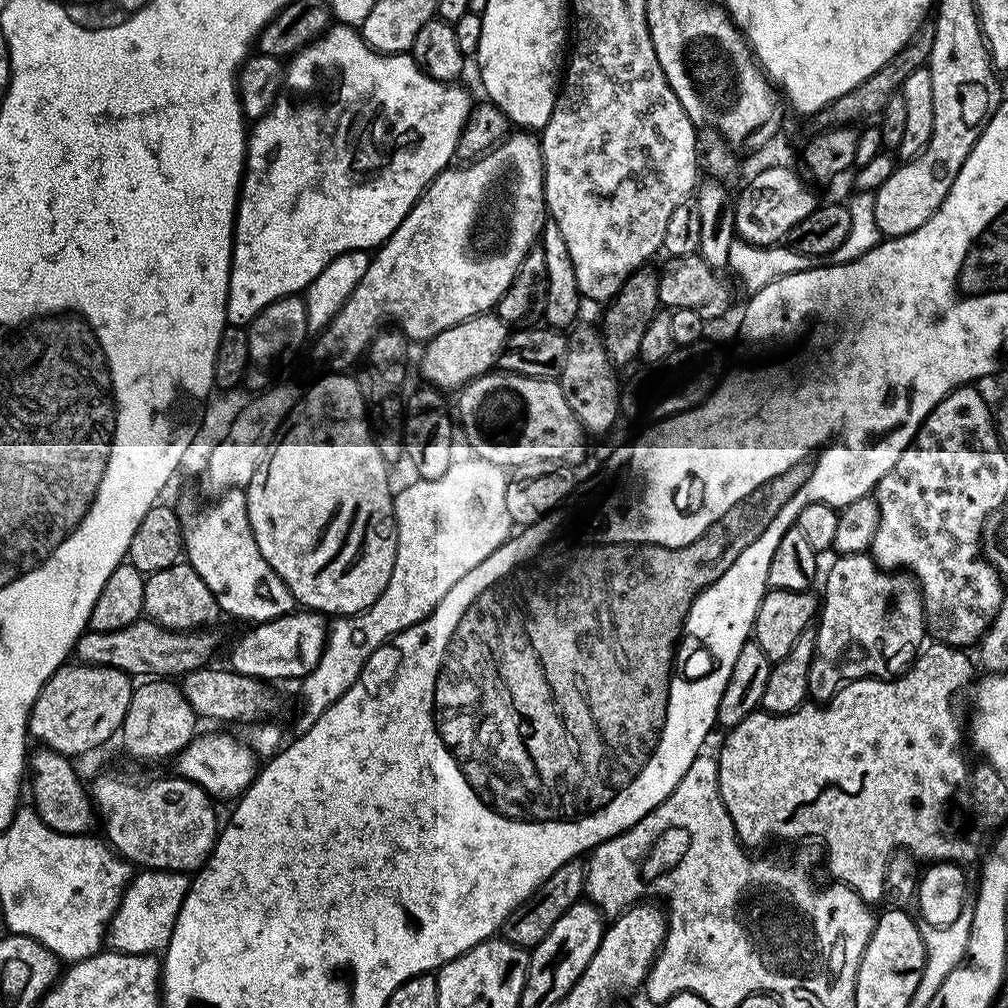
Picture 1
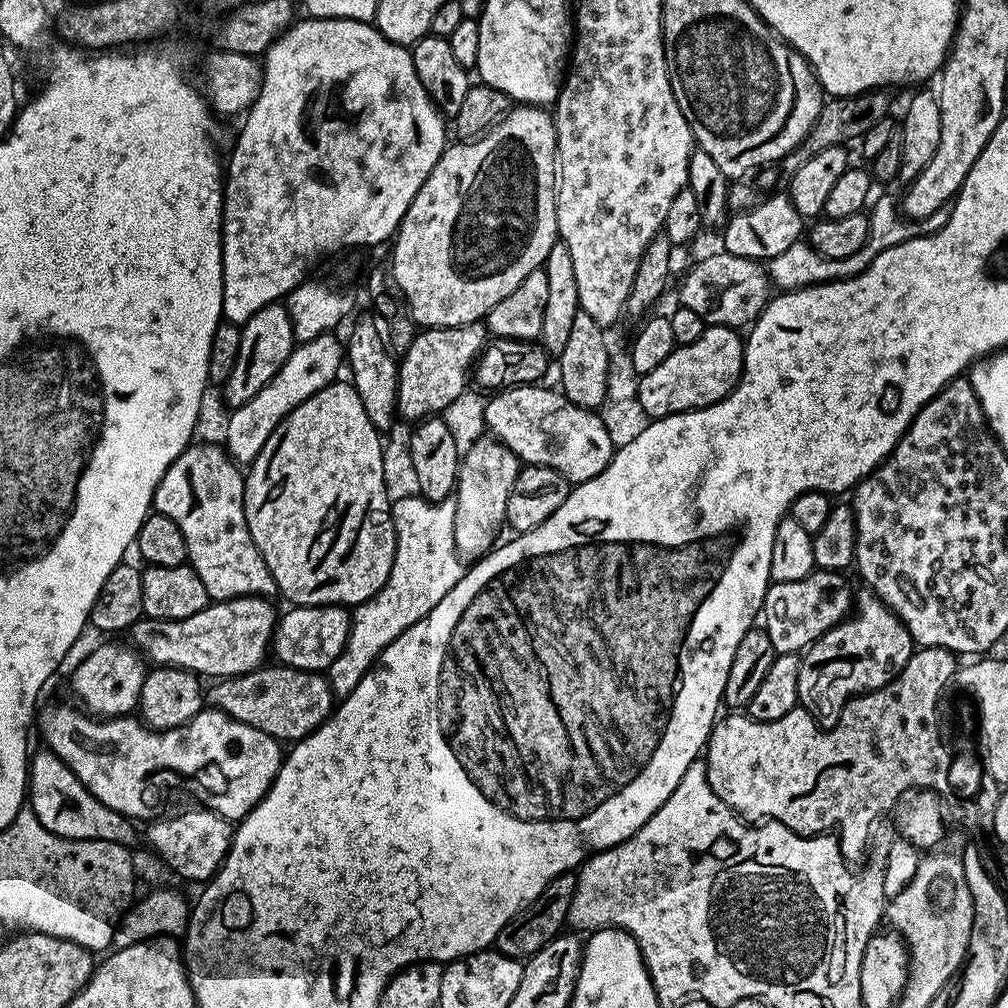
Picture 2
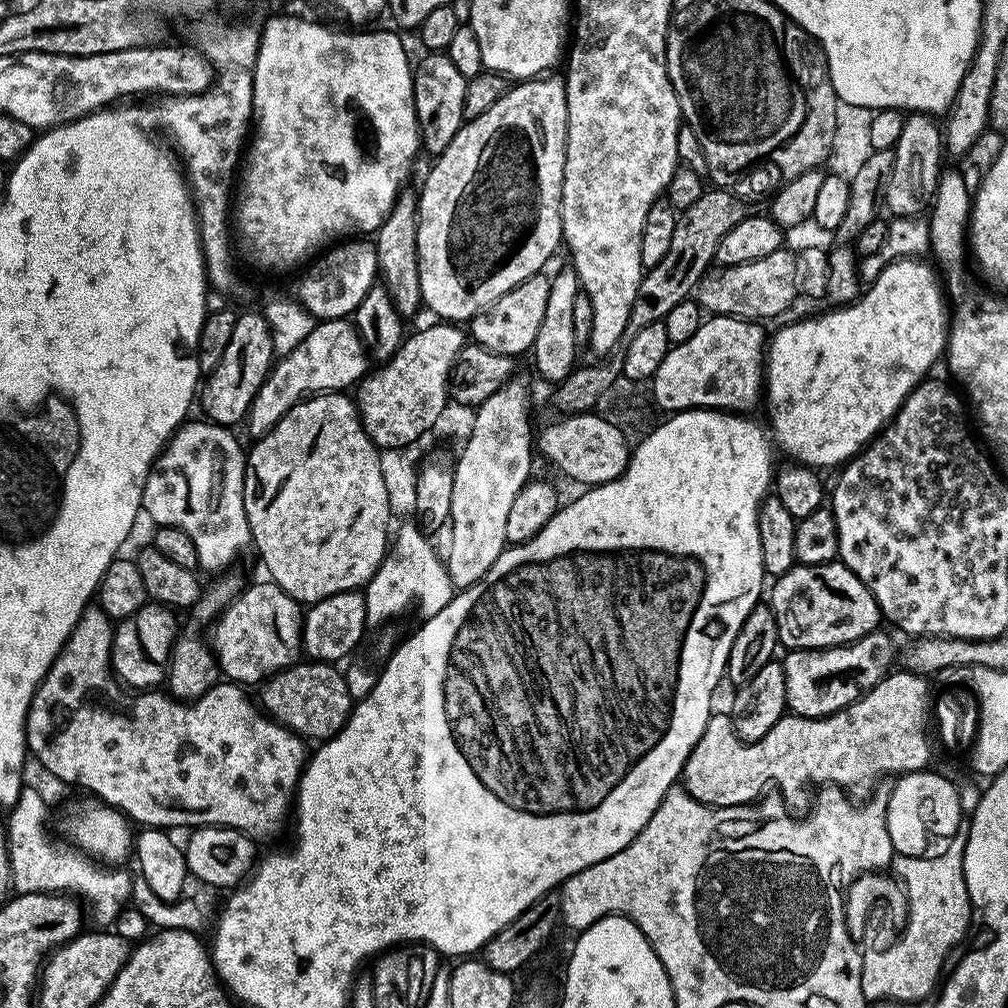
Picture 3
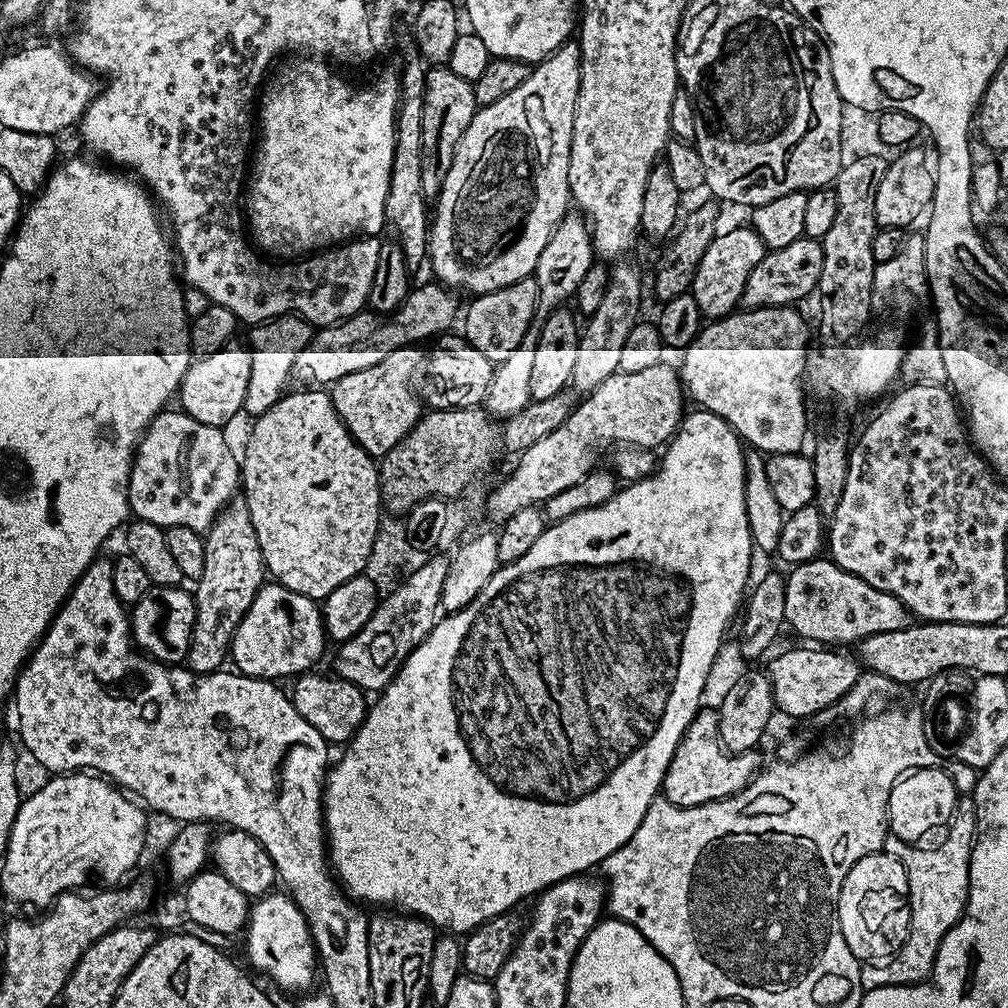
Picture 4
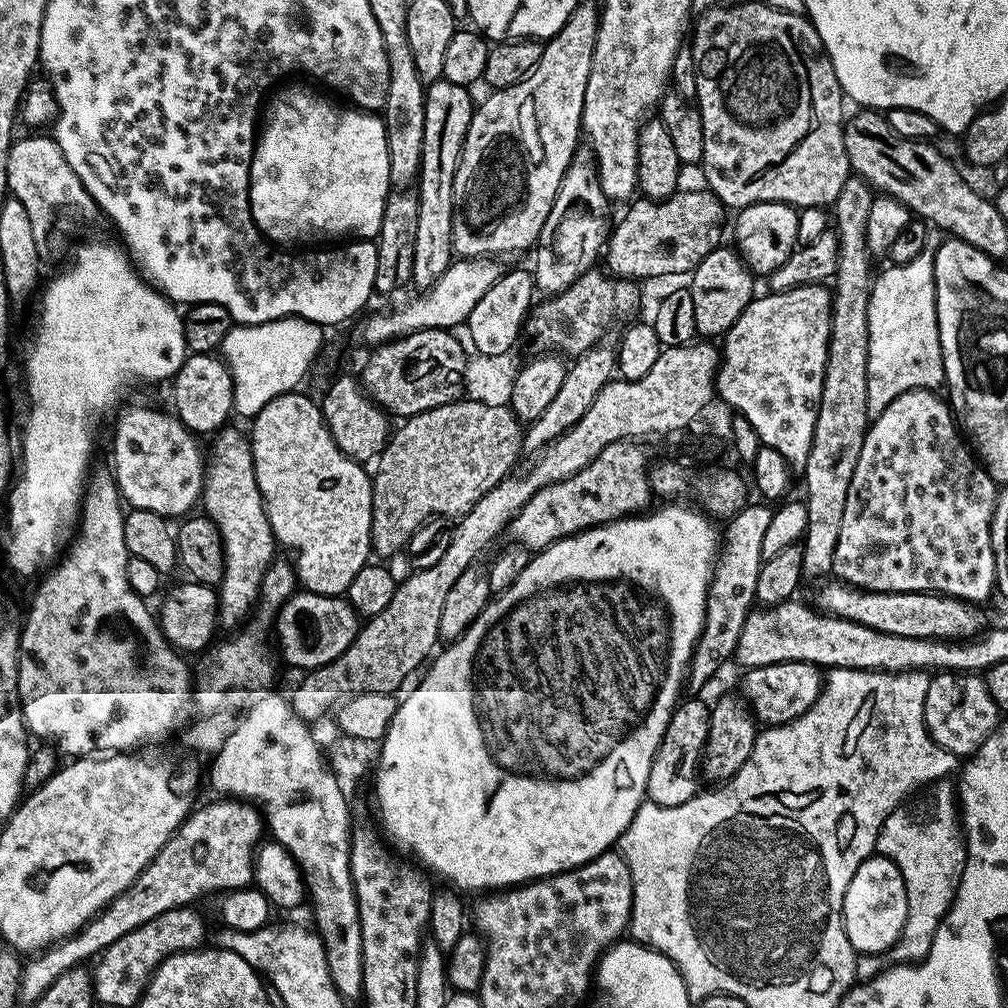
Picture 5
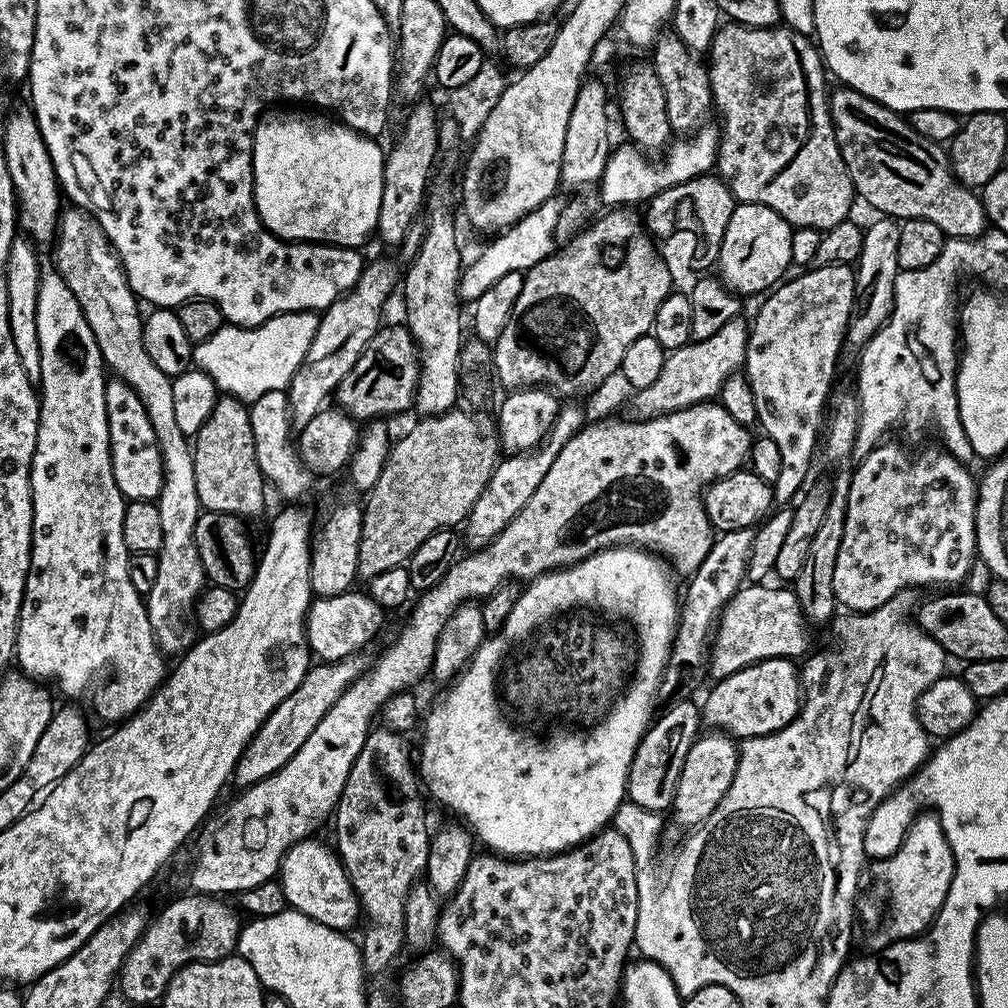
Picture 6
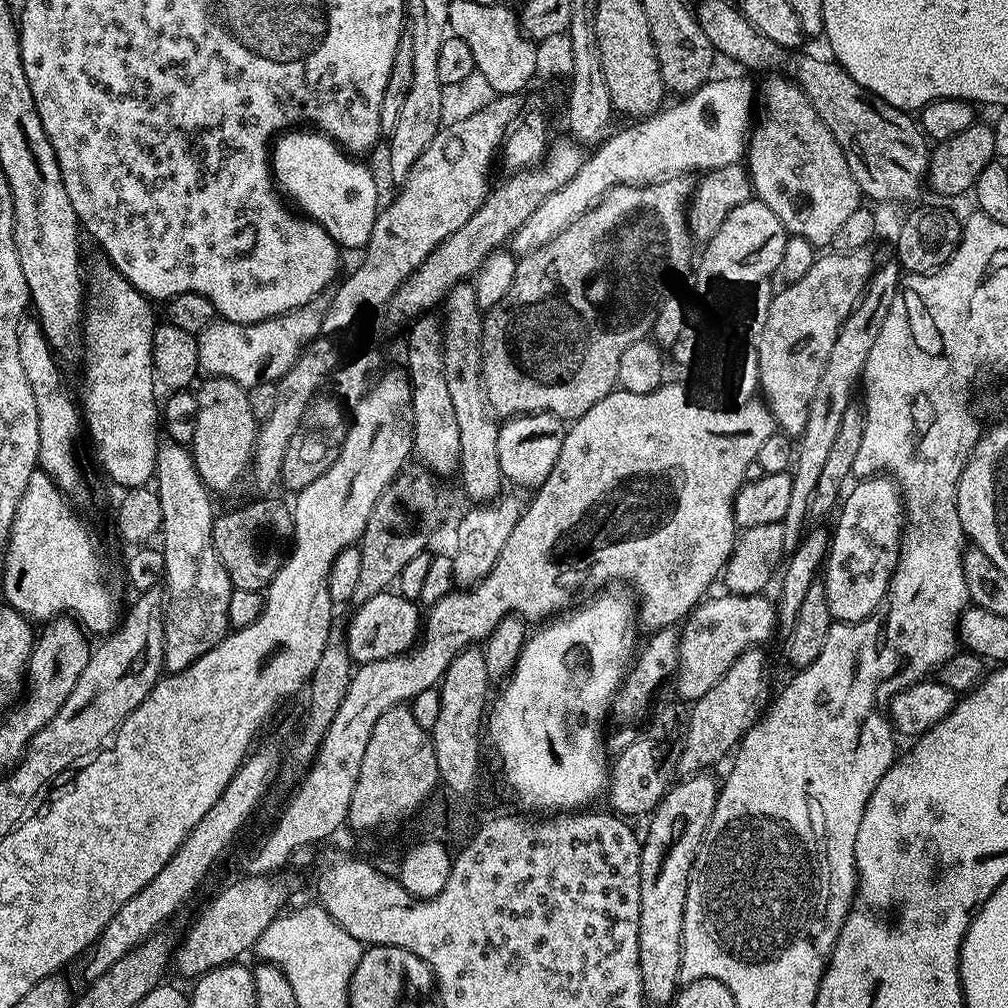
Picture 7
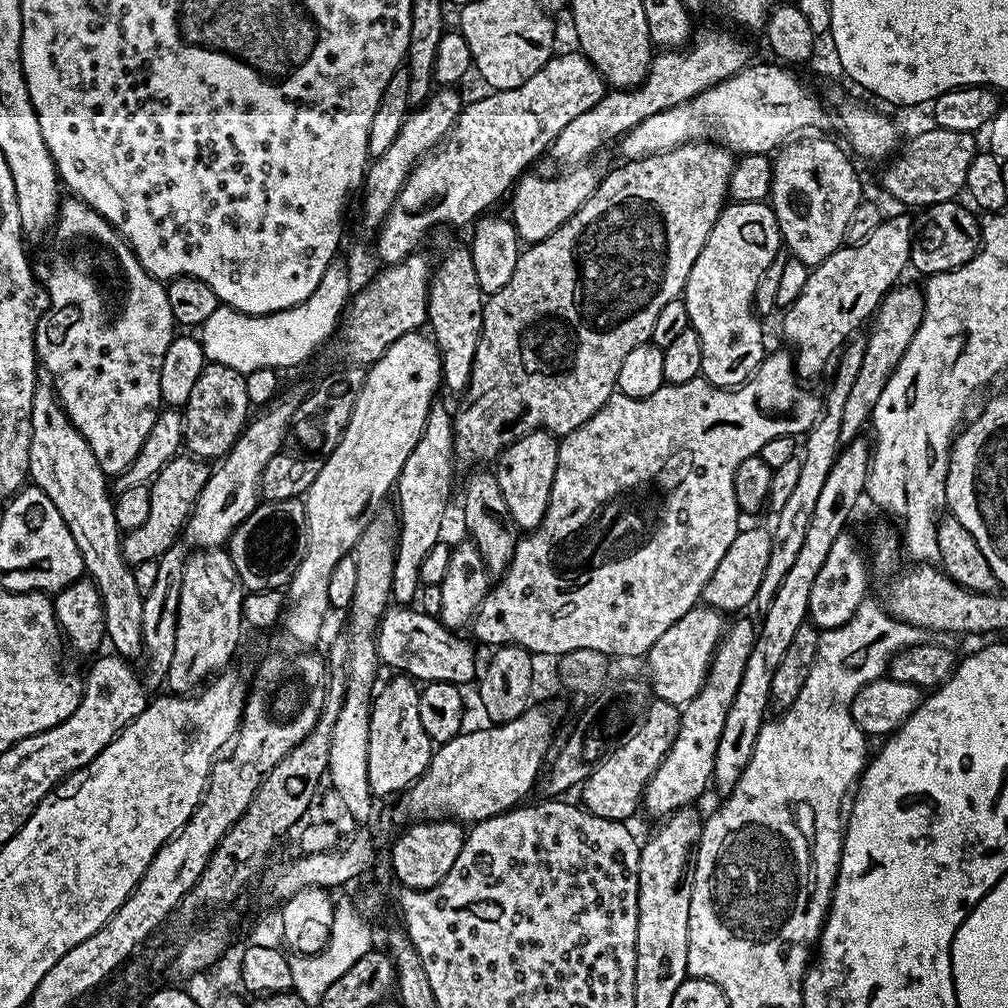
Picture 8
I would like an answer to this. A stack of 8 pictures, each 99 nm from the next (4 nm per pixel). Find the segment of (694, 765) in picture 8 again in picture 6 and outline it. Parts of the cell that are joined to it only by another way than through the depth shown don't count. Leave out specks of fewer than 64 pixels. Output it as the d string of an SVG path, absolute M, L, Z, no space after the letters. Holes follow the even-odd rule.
M791 659L763 660L757 664L746 666L726 678L715 681L705 698L702 700L702 720L709 729L727 732L733 738L749 740L752 736L765 736L782 730L800 712L802 703L802 685L796 668Z

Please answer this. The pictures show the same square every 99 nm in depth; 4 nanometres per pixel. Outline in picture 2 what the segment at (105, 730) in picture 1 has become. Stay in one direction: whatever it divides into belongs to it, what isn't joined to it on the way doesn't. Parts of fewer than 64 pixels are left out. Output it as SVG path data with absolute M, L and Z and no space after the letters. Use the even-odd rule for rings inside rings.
M124 644L98 645L72 672L73 694L97 718L127 716L137 711L146 675L146 661L135 648Z

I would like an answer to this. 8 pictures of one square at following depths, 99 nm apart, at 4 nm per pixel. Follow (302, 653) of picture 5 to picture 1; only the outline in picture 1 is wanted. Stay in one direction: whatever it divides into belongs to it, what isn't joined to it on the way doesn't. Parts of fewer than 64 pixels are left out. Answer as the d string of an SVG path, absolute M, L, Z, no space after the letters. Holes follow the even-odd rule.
M141 618L122 630L84 631L76 639L74 656L81 664L117 668L133 678L180 678L185 672L203 668L211 661L208 659L216 648L216 640L210 633L208 630L172 632Z

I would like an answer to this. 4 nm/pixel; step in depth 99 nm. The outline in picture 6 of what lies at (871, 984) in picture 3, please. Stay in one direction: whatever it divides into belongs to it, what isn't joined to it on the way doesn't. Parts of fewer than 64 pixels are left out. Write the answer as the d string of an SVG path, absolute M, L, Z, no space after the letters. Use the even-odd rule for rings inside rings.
M935 814L920 815L913 819L896 853L883 857L881 863L884 865L880 872L884 875L885 886L888 887L888 912L886 908L886 919L882 924L884 944L923 936L935 922L938 910L942 910L942 902L946 902L946 894L950 894L950 882L954 882L954 854L950 850L950 842L942 830L940 820Z

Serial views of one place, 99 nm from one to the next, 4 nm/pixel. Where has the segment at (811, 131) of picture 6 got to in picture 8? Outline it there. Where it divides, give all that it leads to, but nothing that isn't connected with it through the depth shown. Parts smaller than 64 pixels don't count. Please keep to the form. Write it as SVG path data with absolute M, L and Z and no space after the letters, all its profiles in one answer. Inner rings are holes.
M808 134L783 145L775 153L772 166L770 203L776 220L780 223L780 238L783 247L795 259L808 265L809 269L826 262L826 258L830 258L830 254L837 252L845 243L850 217L862 199L860 176L856 173L855 166L852 165L853 157L843 148L844 153L834 141L823 140L820 136L823 135Z

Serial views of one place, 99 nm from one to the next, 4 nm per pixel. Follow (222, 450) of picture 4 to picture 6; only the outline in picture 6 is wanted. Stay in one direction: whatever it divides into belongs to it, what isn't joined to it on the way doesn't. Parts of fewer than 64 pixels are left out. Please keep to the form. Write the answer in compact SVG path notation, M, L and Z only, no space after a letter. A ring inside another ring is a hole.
M112 378L106 384L106 414L110 422L110 450L112 473L118 490L125 501L155 501L164 485L164 463L160 457L160 443L156 440L154 426L146 418L146 410L129 384Z

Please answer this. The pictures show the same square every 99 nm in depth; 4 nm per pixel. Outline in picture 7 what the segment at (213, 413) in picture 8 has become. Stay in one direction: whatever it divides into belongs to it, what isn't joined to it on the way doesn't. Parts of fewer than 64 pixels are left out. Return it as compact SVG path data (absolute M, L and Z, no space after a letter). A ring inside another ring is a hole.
M216 374L204 385L201 383L195 389L196 401L198 402L198 418L196 419L196 429L194 438L190 445L192 460L196 463L198 474L202 482L207 486L209 493L228 492L231 488L236 488L240 484L240 479L250 472L252 463L252 452L256 448L256 433L258 431L258 421L254 410L250 410L250 398L248 389L244 387L239 379L231 380L225 374Z

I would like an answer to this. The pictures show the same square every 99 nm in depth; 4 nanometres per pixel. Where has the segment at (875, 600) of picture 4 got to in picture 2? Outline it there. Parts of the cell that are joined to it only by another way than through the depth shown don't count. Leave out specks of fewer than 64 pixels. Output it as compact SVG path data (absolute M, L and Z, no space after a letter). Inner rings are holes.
M814 570L806 578L798 578L798 582L769 583L768 593L764 596L762 627L778 654L803 653L849 615L854 588L844 578L839 572Z

